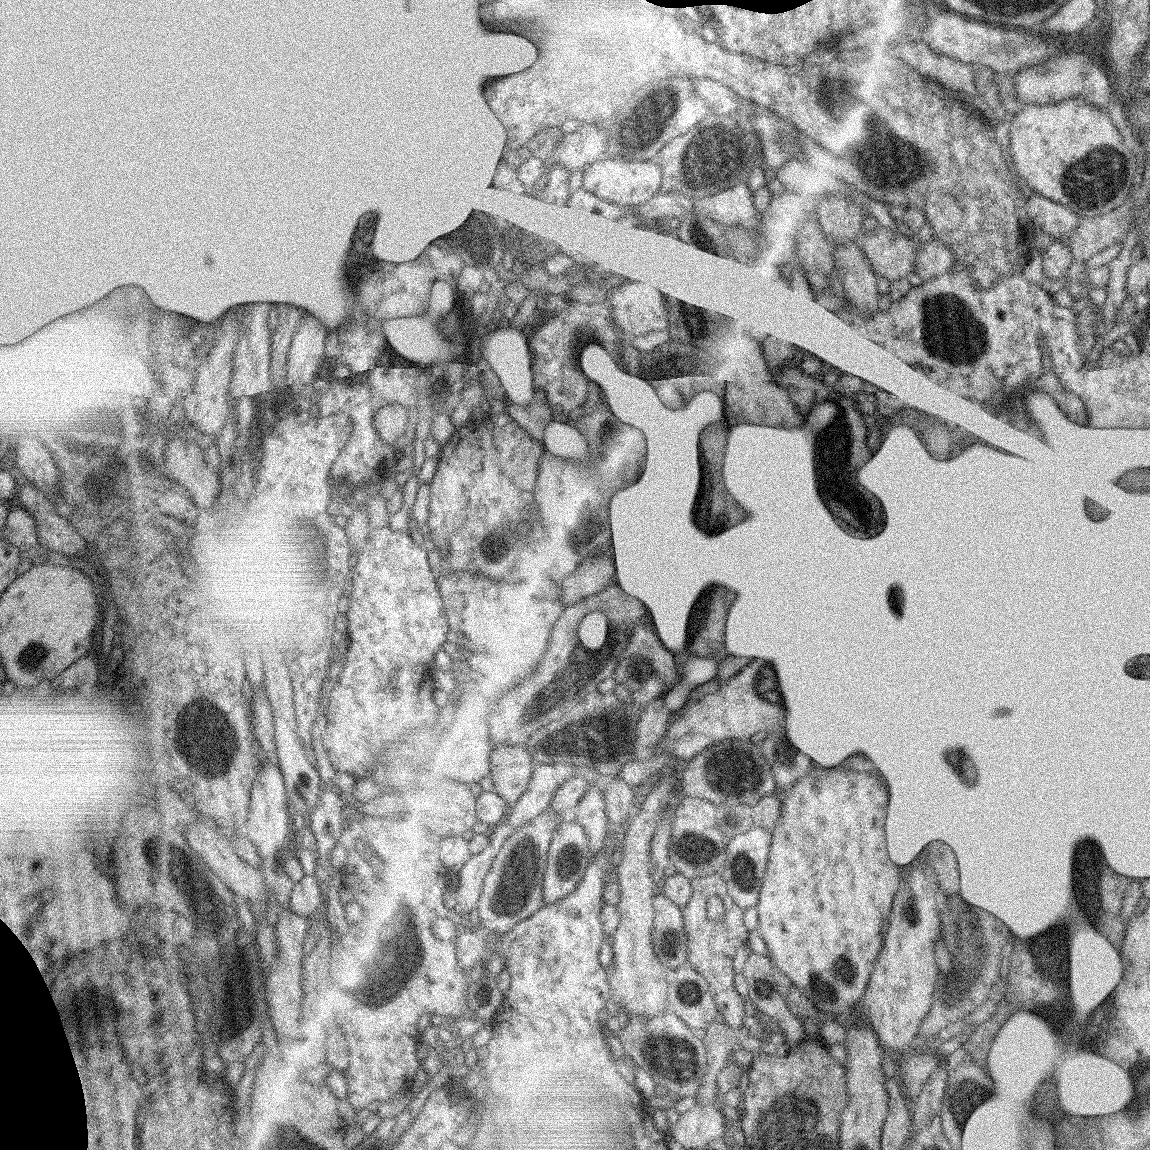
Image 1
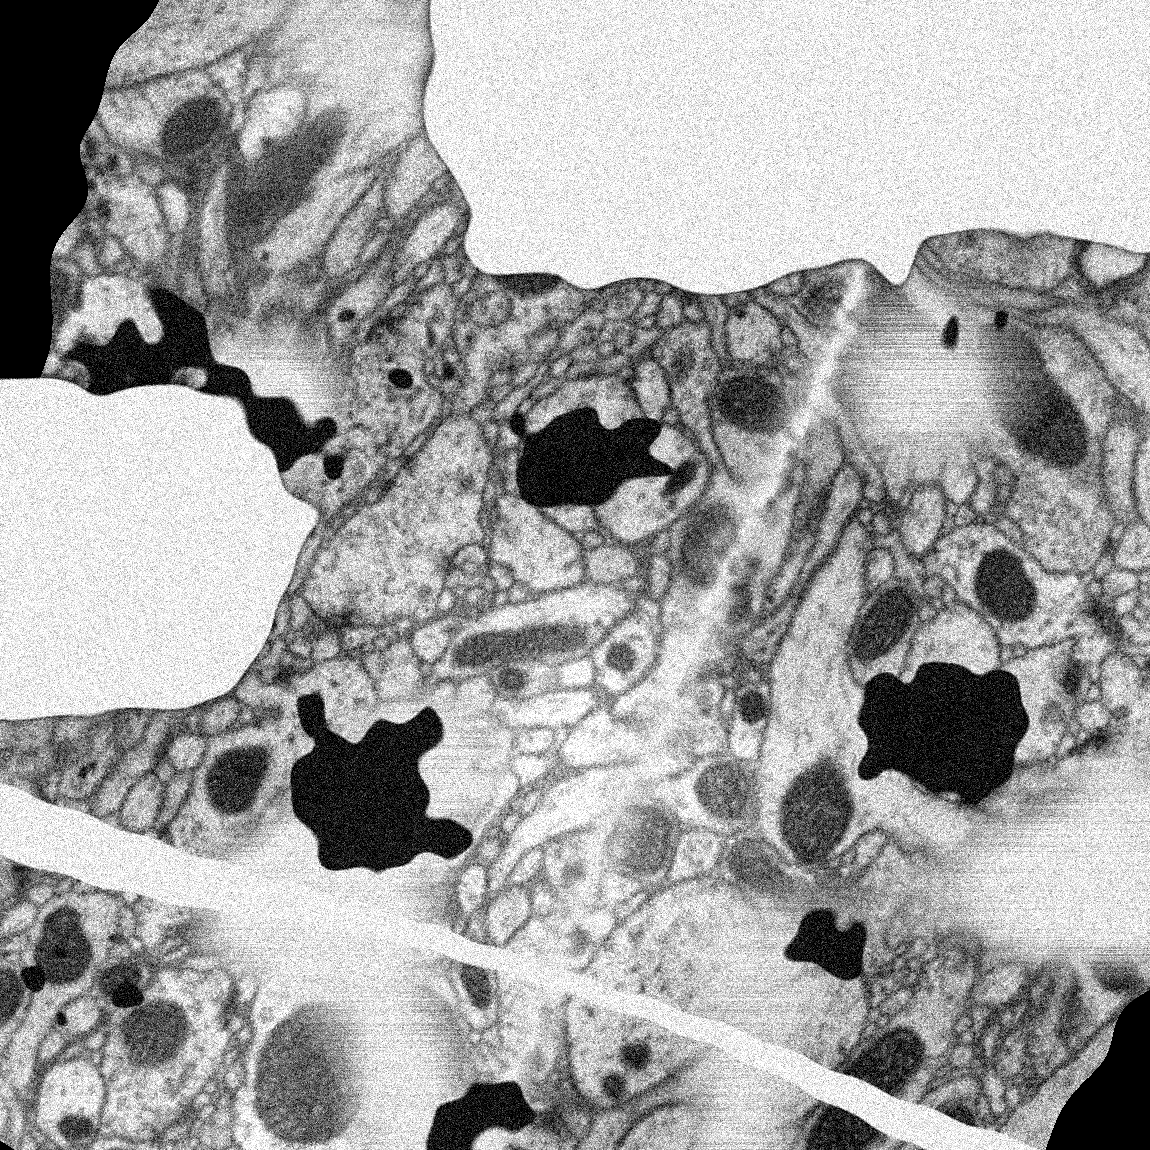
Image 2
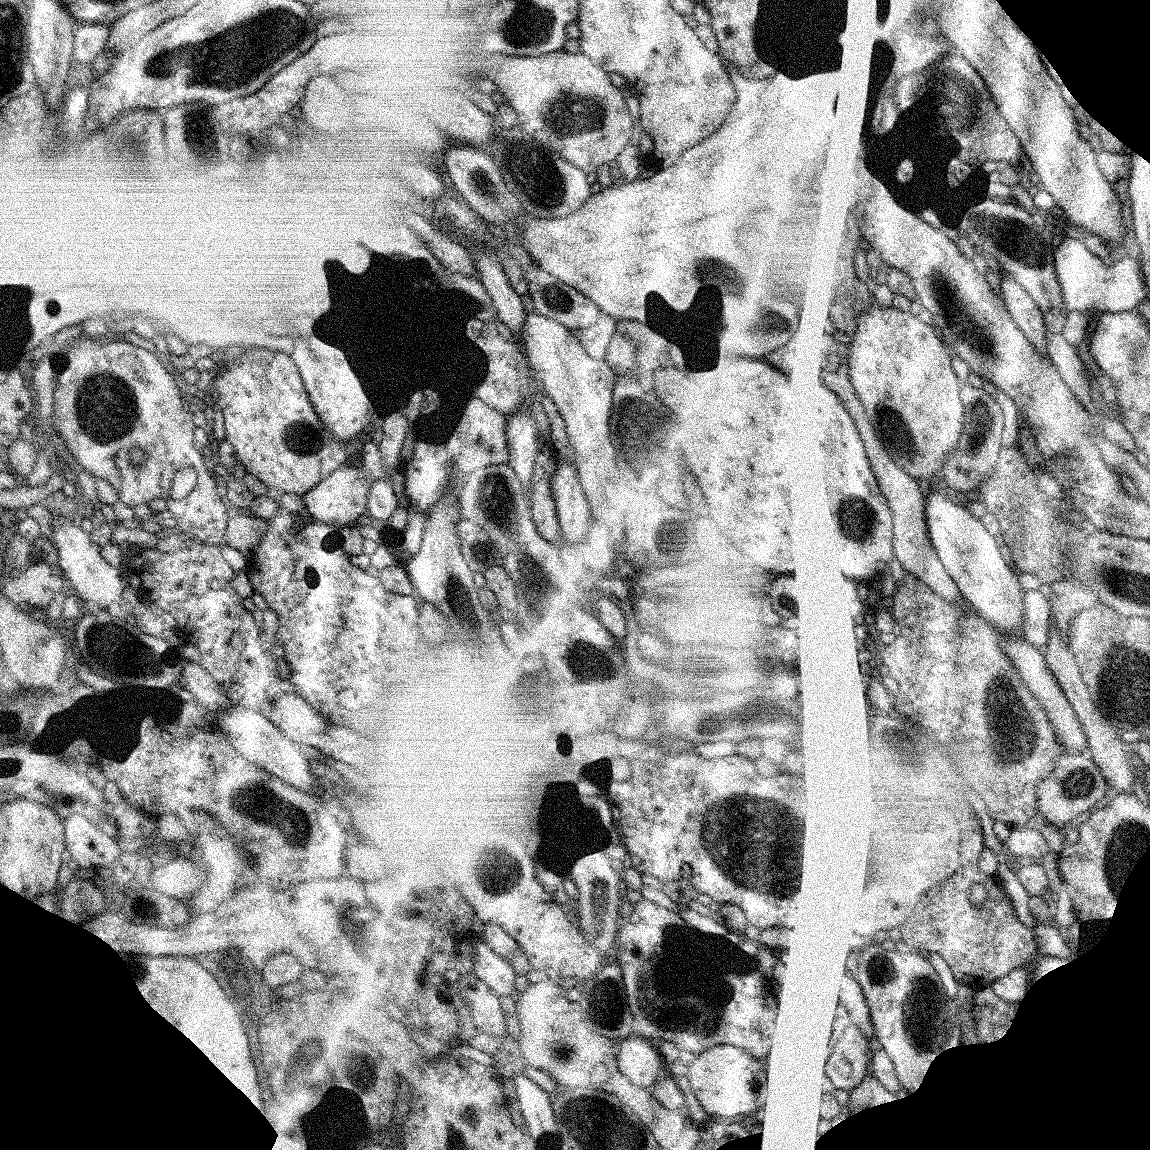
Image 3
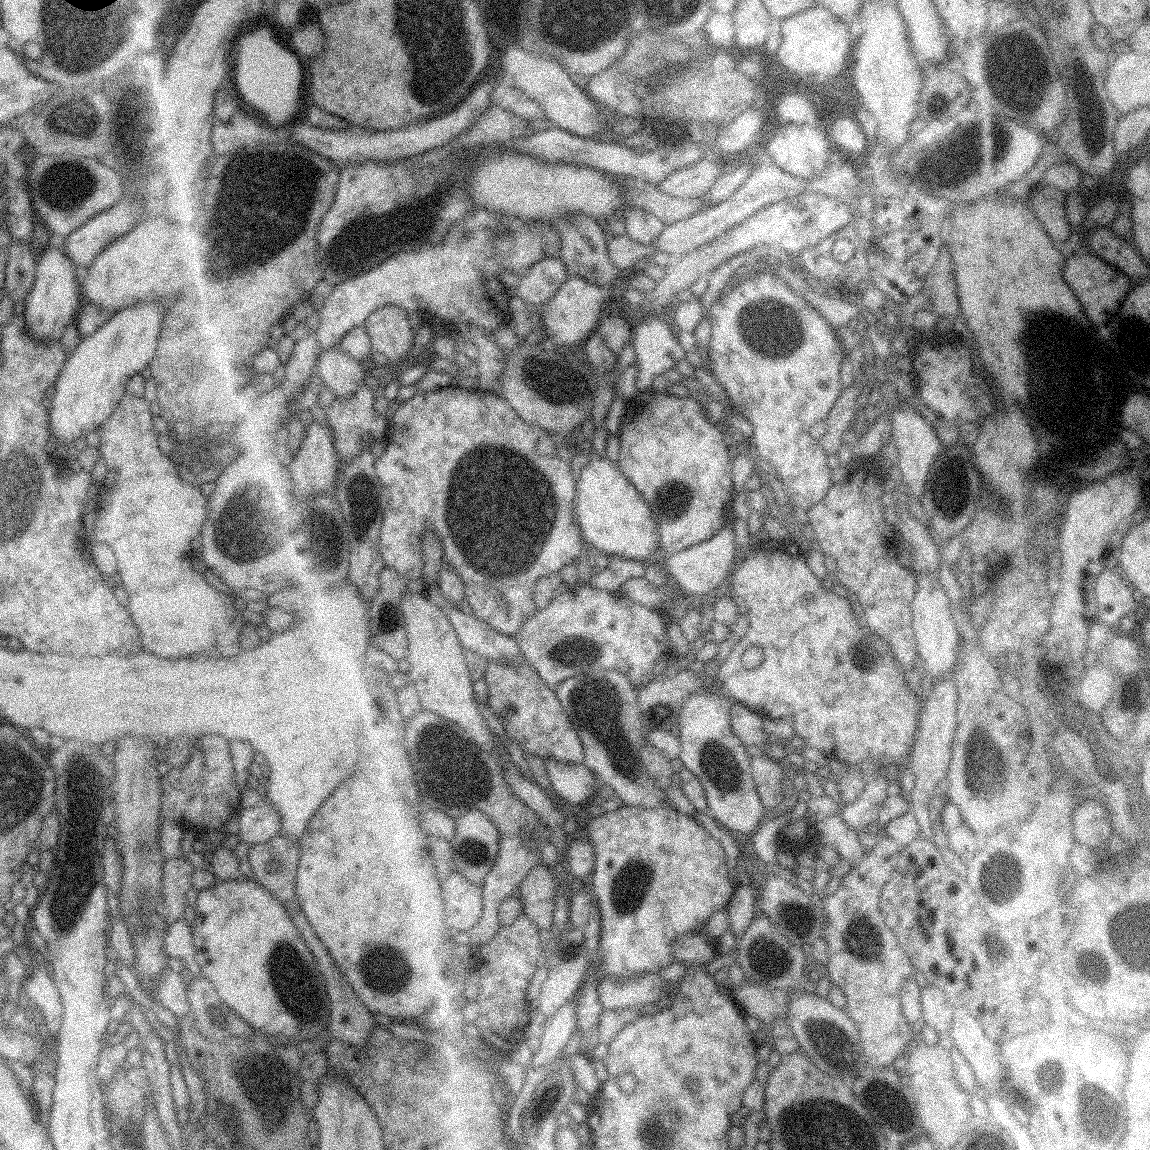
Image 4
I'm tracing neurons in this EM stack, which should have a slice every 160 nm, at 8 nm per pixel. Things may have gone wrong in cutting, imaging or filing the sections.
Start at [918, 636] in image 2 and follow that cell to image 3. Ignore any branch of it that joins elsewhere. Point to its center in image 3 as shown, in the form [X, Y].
[568, 104]

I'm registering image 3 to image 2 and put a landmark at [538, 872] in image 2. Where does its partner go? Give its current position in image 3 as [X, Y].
[648, 587]

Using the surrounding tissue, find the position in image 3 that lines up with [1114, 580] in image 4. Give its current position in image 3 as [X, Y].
[72, 830]

